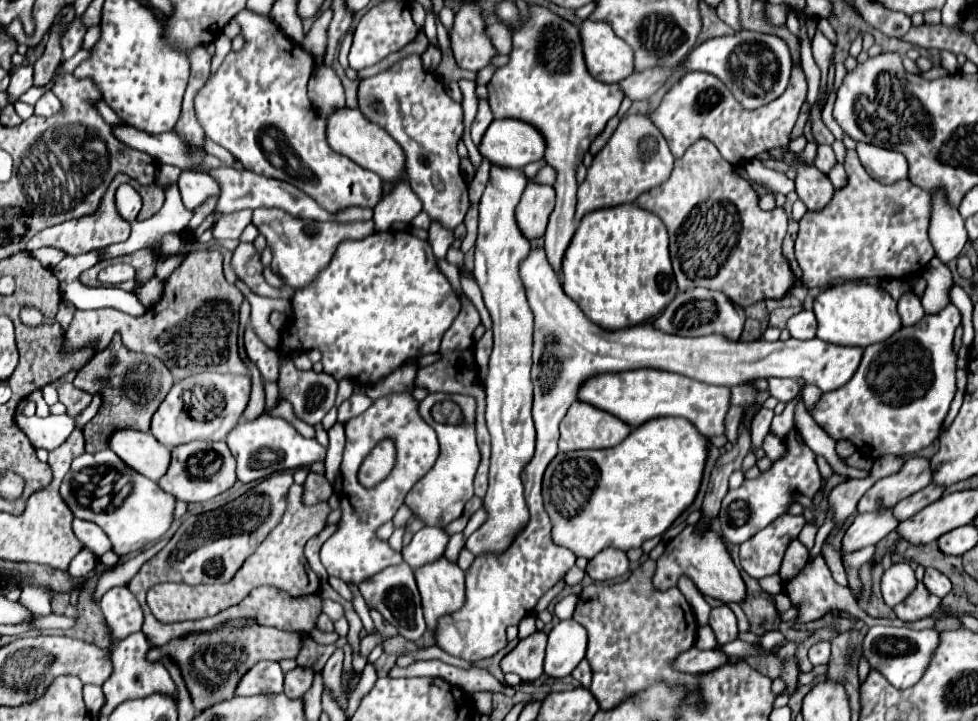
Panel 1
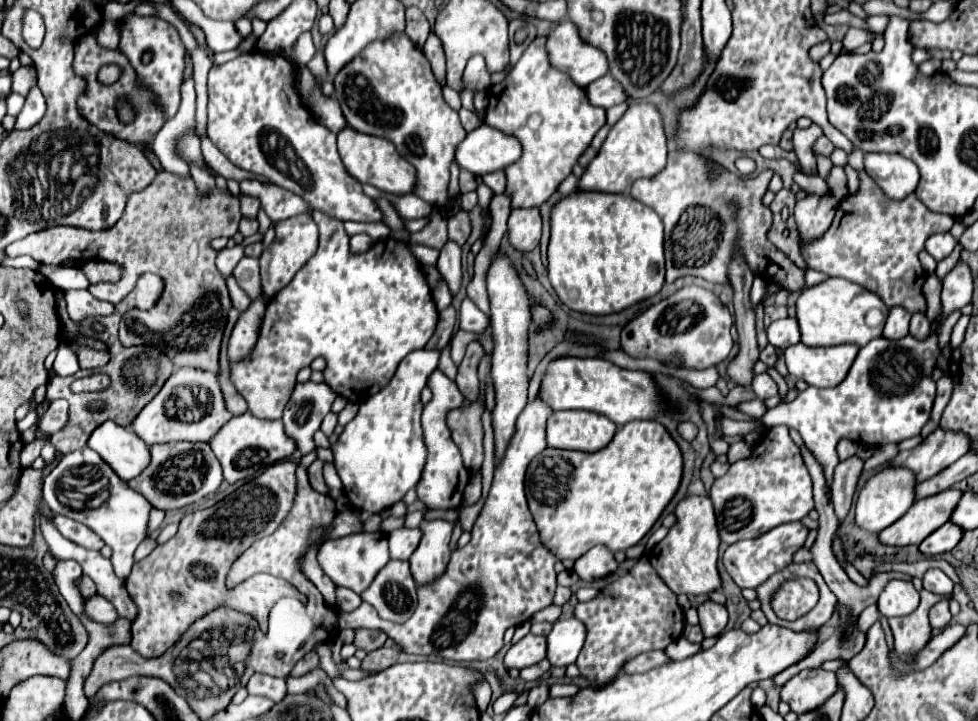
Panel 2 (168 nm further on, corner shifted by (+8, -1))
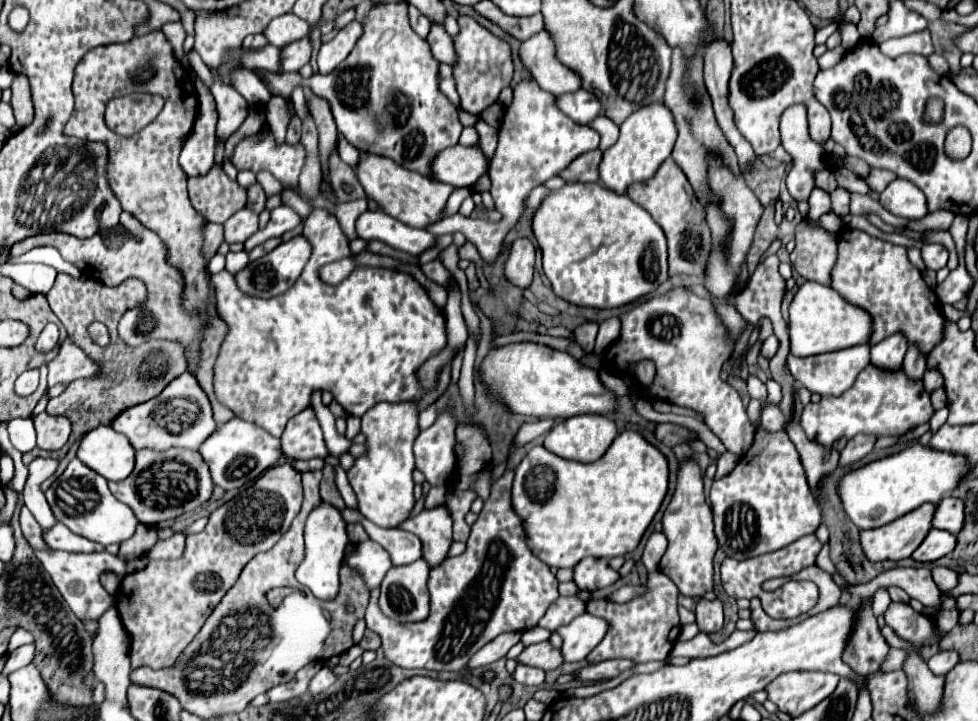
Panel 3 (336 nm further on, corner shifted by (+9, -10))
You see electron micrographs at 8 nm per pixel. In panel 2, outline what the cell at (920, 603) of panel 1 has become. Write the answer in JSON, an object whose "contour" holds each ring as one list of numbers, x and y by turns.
{"contour":[[923,588,921,590,921,602,913,614,889,620,889,626,891,626,893,636,895,636,895,650,899,652,901,658,909,660,931,638,931,626,927,620,927,612,939,600,941,600,941,596,931,594,929,590]]}

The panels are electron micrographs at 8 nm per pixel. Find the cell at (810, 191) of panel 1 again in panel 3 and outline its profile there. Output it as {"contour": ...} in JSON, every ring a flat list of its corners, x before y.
{"contour":[[804,221,796,227,796,247,790,253,790,261,804,279,830,287,830,273,836,265,836,257,836,241,824,229,808,227]]}

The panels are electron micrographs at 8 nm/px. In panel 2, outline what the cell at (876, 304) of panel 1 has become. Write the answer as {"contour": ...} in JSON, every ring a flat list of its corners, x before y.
{"contour":[[829,278,817,286,805,288,797,300,801,342,807,346,839,346,839,344,865,346,867,342,883,334,882,323,885,322,888,313,887,306,877,294,871,294,863,286,843,278]]}

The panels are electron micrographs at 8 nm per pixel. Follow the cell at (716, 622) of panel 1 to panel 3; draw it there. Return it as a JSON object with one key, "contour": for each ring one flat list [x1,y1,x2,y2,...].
{"contour":[[700,599,696,605,696,625,704,633,714,633,722,629,722,601,720,599]]}

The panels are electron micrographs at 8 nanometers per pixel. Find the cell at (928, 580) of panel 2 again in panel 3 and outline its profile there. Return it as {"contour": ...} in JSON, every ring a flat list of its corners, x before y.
{"contour":[[936,567,932,569,932,575,940,591,952,591,958,585,958,577,960,577,960,573,950,567]]}

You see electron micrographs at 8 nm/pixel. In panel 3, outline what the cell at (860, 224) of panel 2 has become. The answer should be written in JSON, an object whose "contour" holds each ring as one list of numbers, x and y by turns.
{"contour":[[844,229,840,243,838,243,838,263,834,265,834,275,832,275,832,287,852,305,864,309,872,317,872,335,868,345,876,345,888,335,902,333,908,341,908,345,916,345,922,355,928,355,942,339,944,339,944,315,942,315,942,305,936,297,936,293,924,283,920,271,908,261,906,257,906,247,876,239,866,235,864,231,850,231]]}

